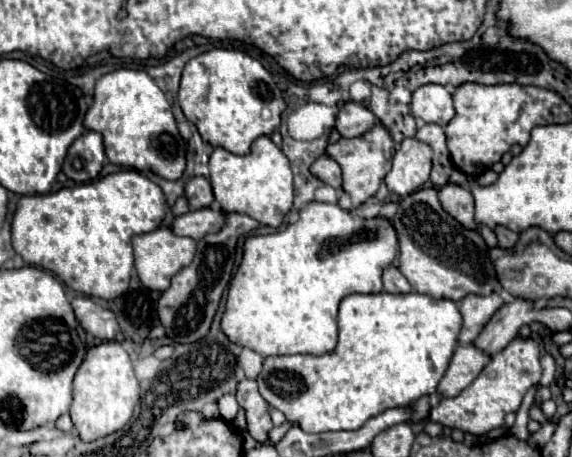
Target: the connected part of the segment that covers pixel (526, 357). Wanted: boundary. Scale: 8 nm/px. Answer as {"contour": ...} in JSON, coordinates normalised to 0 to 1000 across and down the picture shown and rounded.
{"contour":[[[900,740],[883,766],[862,779],[862,788],[844,805],[844,814],[795,871],[774,871],[760,893],[753,893],[750,915],[781,937],[802,937],[820,950],[851,950],[862,937],[883,928],[890,902],[904,902],[918,858],[942,836],[942,757],[928,740]]]}

